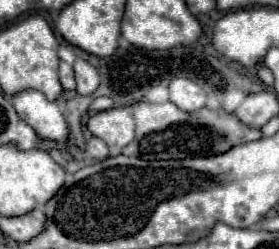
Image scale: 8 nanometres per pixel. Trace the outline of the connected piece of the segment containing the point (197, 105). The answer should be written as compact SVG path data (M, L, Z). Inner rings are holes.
M180 77L170 81L170 101L178 109L184 109L186 113L194 113L206 105L206 93L190 79Z

